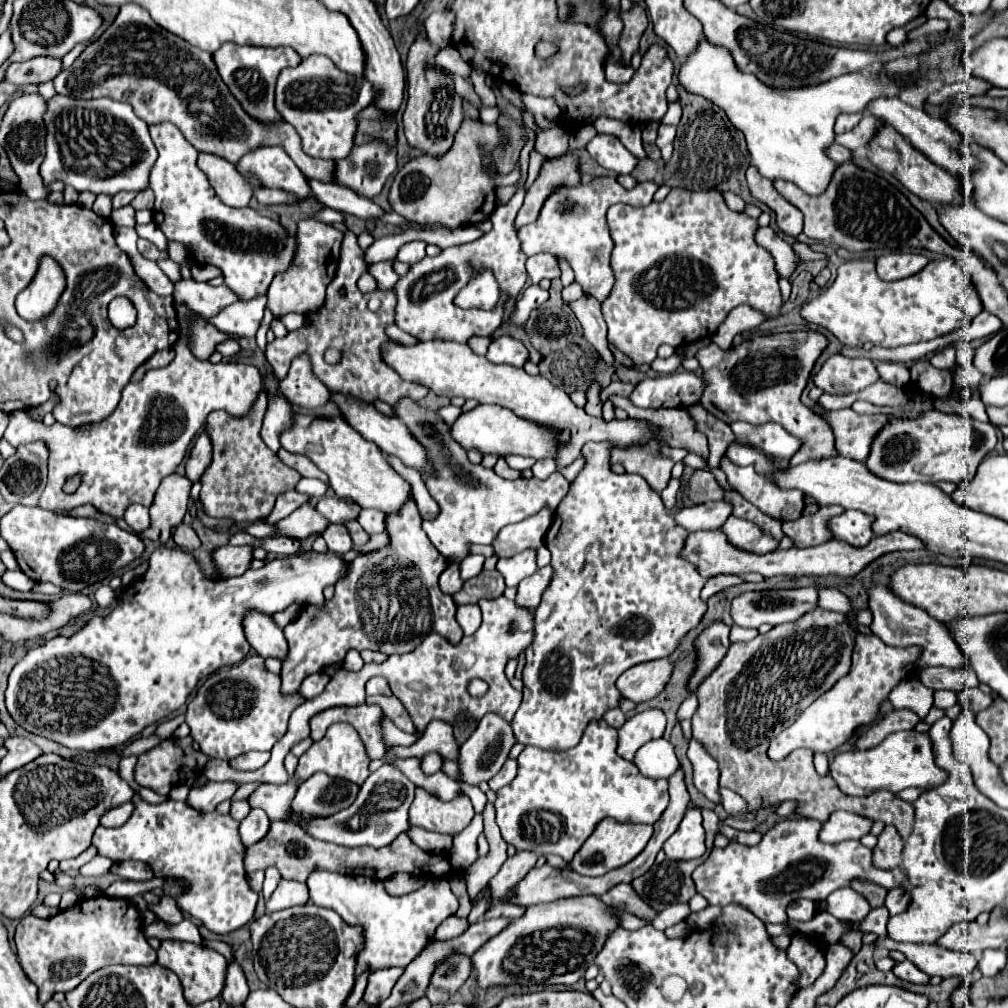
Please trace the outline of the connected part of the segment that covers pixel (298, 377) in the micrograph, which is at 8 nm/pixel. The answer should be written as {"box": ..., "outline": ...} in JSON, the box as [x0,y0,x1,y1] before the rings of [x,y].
{"box":[281,354,329,410],"outline":[[[299,354],[281,380],[281,392],[297,406],[311,410],[325,402],[329,402],[329,390],[325,384],[313,374],[313,366],[307,354]]]}

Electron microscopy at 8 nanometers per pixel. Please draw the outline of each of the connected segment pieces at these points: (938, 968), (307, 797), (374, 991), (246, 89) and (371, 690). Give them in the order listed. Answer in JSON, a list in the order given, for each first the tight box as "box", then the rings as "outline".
[{"box":[874,938,977,976],"outline":[[[890,938],[877,939],[874,943],[877,948],[901,950],[913,964],[917,964],[929,976],[967,976],[977,966],[975,958],[967,952],[953,952],[932,943],[900,943]]]},{"box":[293,774,359,816],"outline":[[[325,774],[311,776],[299,786],[293,800],[295,816],[333,816],[343,808],[349,808],[359,794],[359,786],[347,780],[331,778]]]},{"box":[363,968,403,1006],"outline":[[[383,968],[383,970],[373,972],[369,976],[369,986],[365,990],[363,1000],[367,1004],[373,1004],[373,1006],[383,1002],[391,994],[391,990],[401,974],[403,974],[403,968]]]},{"box":[213,44,301,124],"outline":[[[225,44],[221,52],[213,54],[213,60],[217,64],[217,70],[231,90],[231,94],[239,100],[243,110],[263,122],[263,124],[275,124],[283,122],[281,114],[275,110],[275,82],[285,68],[295,68],[301,64],[301,56],[293,48],[259,48],[259,46],[241,46]]]},{"box":[367,678,393,696],"outline":[[[371,678],[367,682],[367,694],[369,696],[375,696],[375,694],[381,694],[381,696],[393,696],[391,688],[389,688],[389,682],[385,678]]]}]

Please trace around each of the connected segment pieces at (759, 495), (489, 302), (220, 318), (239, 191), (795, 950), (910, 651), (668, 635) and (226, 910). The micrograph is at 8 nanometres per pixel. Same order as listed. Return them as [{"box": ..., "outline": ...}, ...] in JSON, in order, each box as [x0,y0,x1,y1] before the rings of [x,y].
[{"box":[721,458,805,520],"outline":[[[721,458],[721,470],[727,474],[729,484],[753,506],[775,520],[797,520],[805,508],[805,494],[791,488],[779,488],[773,478],[761,476],[753,466],[735,466],[727,458]]]},{"box":[453,268,501,310],"outline":[[[475,268],[473,278],[455,296],[453,304],[463,310],[469,310],[469,308],[493,310],[499,300],[501,300],[501,290],[493,272],[489,268]]]},{"box":[203,296,265,337],"outline":[[[265,296],[257,300],[249,300],[249,304],[233,302],[223,308],[217,316],[203,318],[207,324],[213,324],[217,330],[237,337],[255,337],[257,328],[261,324],[265,310]]]},{"box":[199,154,253,208],"outline":[[[199,154],[199,168],[209,176],[219,200],[231,208],[245,208],[253,198],[249,184],[235,172],[233,164],[211,154]]]},{"box":[787,932,827,988],"outline":[[[803,932],[791,936],[787,956],[799,968],[799,978],[795,982],[797,988],[805,988],[813,984],[817,976],[821,976],[821,972],[825,970],[825,952],[827,952],[827,944],[821,940],[817,942],[817,938],[811,938]]]},{"box":[767,634,919,760],"outline":[[[873,634],[871,636],[857,636],[857,644],[853,650],[853,668],[851,674],[841,678],[827,694],[819,696],[813,706],[805,708],[801,716],[785,728],[777,738],[771,740],[767,756],[771,760],[783,760],[797,748],[809,748],[813,752],[831,752],[841,746],[845,740],[851,738],[857,726],[869,724],[879,710],[881,700],[889,696],[889,692],[905,680],[905,666],[911,660],[919,658],[919,648],[889,648],[881,644]]]},{"box":[513,442,707,750],"outline":[[[589,442],[583,446],[581,450],[581,458],[585,460],[583,470],[577,474],[577,478],[571,482],[571,488],[567,492],[567,496],[561,500],[561,504],[555,510],[553,516],[553,524],[545,536],[545,546],[551,552],[551,568],[553,568],[553,578],[551,584],[547,586],[547,590],[543,592],[543,600],[539,604],[539,608],[535,610],[533,618],[535,618],[535,636],[533,642],[527,646],[525,654],[527,654],[527,664],[523,670],[523,702],[513,718],[513,732],[517,736],[517,740],[521,744],[531,744],[531,746],[539,746],[539,748],[549,748],[549,750],[569,750],[573,746],[579,744],[585,728],[589,726],[589,722],[593,720],[601,720],[603,714],[611,708],[619,708],[619,702],[623,700],[623,694],[617,688],[617,678],[629,670],[635,664],[641,662],[649,662],[649,660],[657,660],[657,658],[669,658],[677,648],[679,642],[693,630],[699,626],[703,614],[707,612],[707,604],[701,600],[701,590],[705,586],[705,578],[697,572],[697,568],[685,560],[681,556],[681,550],[685,546],[687,540],[687,530],[683,526],[679,526],[675,522],[673,516],[667,514],[661,496],[641,478],[635,474],[615,474],[611,470],[611,448],[613,444],[609,442]]]},{"box":[93,794,259,934],"outline":[[[135,794],[131,802],[133,802],[135,810],[121,828],[103,828],[103,826],[97,828],[97,832],[93,836],[93,846],[99,850],[99,854],[111,858],[113,862],[141,860],[153,868],[155,878],[181,880],[185,890],[179,896],[175,896],[177,906],[183,912],[189,912],[193,918],[201,920],[203,926],[207,926],[215,934],[229,934],[229,932],[245,926],[255,914],[259,894],[251,890],[245,868],[243,868],[245,844],[239,838],[239,830],[237,830],[239,822],[233,820],[229,814],[225,814],[225,816],[219,814],[217,810],[197,812],[189,804],[177,802],[171,798],[167,798],[161,804],[149,804],[139,794]]]}]

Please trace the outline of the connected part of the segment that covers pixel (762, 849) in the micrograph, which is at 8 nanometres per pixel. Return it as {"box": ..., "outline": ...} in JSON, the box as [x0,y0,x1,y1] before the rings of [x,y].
{"box":[693,820,905,924],"outline":[[[781,820],[763,834],[757,846],[729,842],[723,850],[713,848],[709,858],[693,872],[697,892],[713,906],[739,904],[753,912],[761,922],[785,924],[785,908],[797,898],[821,902],[837,888],[847,888],[853,880],[869,880],[885,890],[901,886],[905,878],[901,868],[875,868],[871,862],[873,852],[859,840],[825,844],[819,840],[819,830],[821,822],[817,820]]]}

